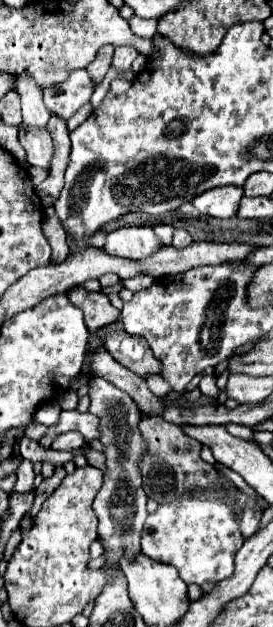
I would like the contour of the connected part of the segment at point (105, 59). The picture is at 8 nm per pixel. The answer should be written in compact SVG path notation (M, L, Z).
M104 46L104 48L100 48L100 52L94 58L94 62L88 64L88 72L92 72L92 78L96 80L96 84L100 84L104 74L108 72L108 68L112 64L112 56L114 56L114 48L112 46Z

